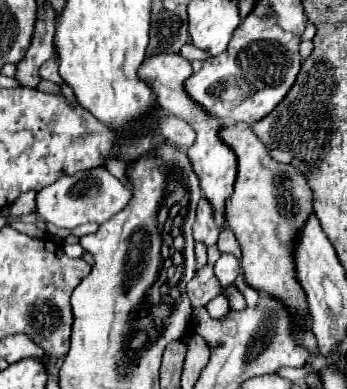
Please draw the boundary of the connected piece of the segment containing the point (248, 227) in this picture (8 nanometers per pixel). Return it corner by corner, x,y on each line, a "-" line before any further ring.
238,123
232,127
222,127
220,137
234,149
238,157
238,179
234,183
234,193
226,201
226,223
242,247
244,279
256,291
270,293
286,303
300,329
298,341
314,357
318,353
318,345
310,331
308,303
294,277
294,261
290,253
294,235
312,213
312,191
302,173
290,165
276,163
268,155
266,145
252,133
250,125

